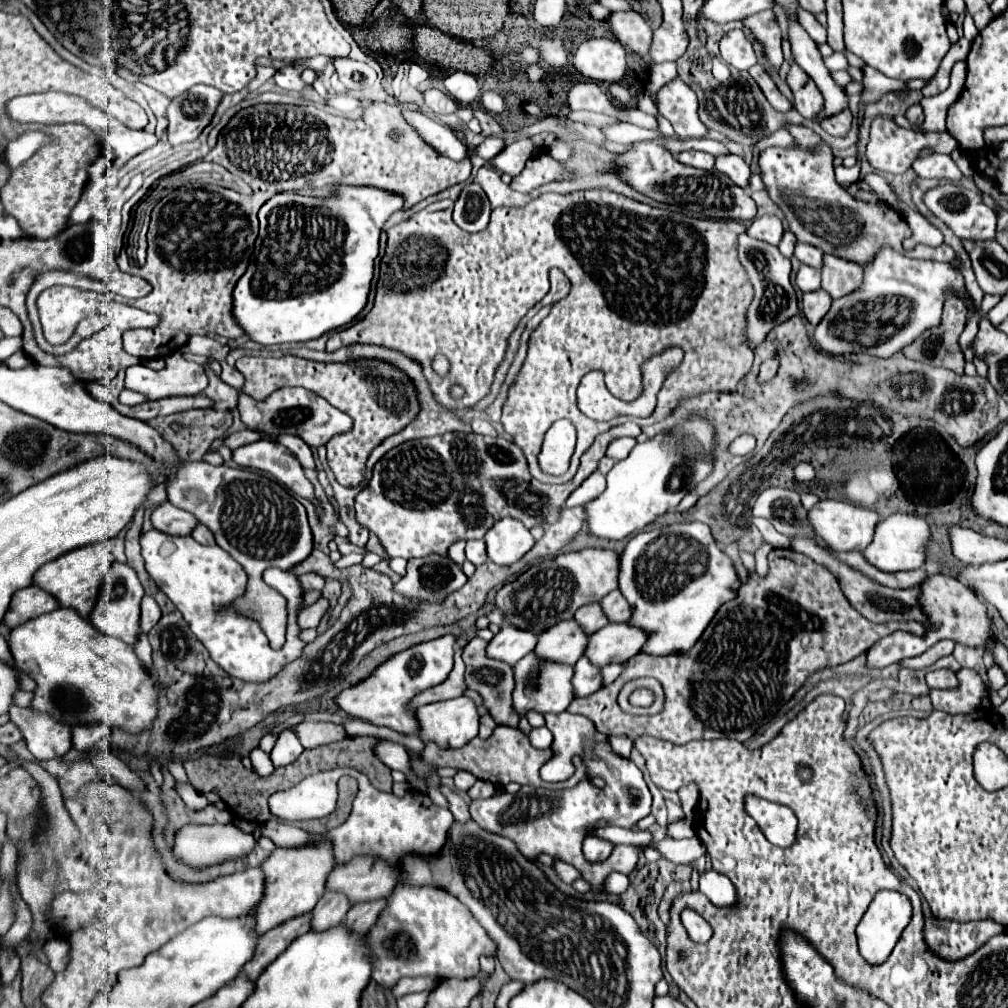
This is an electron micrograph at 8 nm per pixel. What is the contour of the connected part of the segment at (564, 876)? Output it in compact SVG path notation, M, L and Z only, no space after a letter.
M555 859L553 869L555 869L555 871L557 871L557 875L561 877L561 881L565 881L565 883L573 883L575 879L579 879L579 877L581 877L581 875L571 867L571 865L563 863L561 859Z

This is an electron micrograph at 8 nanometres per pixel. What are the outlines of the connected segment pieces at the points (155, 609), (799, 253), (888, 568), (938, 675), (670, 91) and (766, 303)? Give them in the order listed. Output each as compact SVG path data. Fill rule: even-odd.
M145 595L141 601L141 631L149 633L149 629L159 621L159 617L161 617L159 605L155 603L153 597Z
M797 243L795 247L795 257L809 265L809 267L815 267L815 269L821 269L821 259L823 259L823 251L817 249L817 247L811 247L811 245L805 245L805 243Z
M897 513L897 515L891 515L877 523L875 537L863 553L865 553L865 559L869 563L873 563L873 567L877 567L879 571L885 571L885 573L911 571L911 569L923 567L927 539L929 539L929 525L925 523L925 519L915 517L915 515Z
M951 669L931 671L926 675L925 680L930 689L951 689L951 687L957 687L957 677L955 677L955 671L951 671Z
M679 77L665 85L656 97L651 94L651 99L658 112L671 122L679 139L701 138L708 133L699 119L697 95Z
M747 233L739 235L739 259L749 275L753 289L755 289L753 303L749 305L749 311L747 311L747 337L751 339L751 345L755 347L757 343L761 343L765 339L765 335L775 325L779 325L781 321L799 313L795 289L789 281L791 261L787 257L783 257L775 245L751 239Z

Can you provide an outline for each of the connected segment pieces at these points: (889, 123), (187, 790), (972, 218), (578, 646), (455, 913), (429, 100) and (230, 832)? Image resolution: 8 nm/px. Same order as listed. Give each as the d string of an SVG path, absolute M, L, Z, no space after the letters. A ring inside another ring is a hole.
M877 117L871 123L871 139L866 146L865 158L877 171L901 174L911 167L911 163L915 161L917 153L923 147L933 147L935 151L951 153L957 147L957 141L947 131L943 135L941 133L925 133L923 135L923 133L899 127L891 117Z
M177 783L177 791L179 791L181 799L185 801L185 805L187 805L191 811L201 811L201 809L205 809L205 805L209 803L205 795L201 795L201 793L197 793L197 791L193 789L193 785L181 785L181 783Z
M943 185L937 189L927 191L925 203L931 213L941 217L959 239L973 239L973 241L989 241L997 235L997 217L991 207L987 207L979 193L965 189L961 185Z
M571 619L549 627L549 631L543 631L533 653L537 655L537 659L545 659L549 663L567 663L569 667L573 667L583 655L585 645L587 635Z
M405 881L395 885L387 897L385 911L381 911L377 923L363 935L363 943L369 949L369 961L373 963L371 979L383 989L391 989L401 977L429 975L435 979L471 979L479 973L479 955L495 955L495 943L455 895L433 885L411 885Z
M427 89L421 93L425 99L425 105L433 111L433 113L453 113L457 109L457 103L443 91L439 89Z
M185 825L177 837L175 837L175 853L181 861L193 865L193 867L205 867L213 863L221 863L231 857L241 857L247 855L255 847L255 839L249 833L243 833L237 825Z

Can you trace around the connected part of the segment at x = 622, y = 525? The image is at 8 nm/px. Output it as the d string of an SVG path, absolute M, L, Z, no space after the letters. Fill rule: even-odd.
M699 417L687 421L683 431L675 435L653 437L647 443L639 443L627 459L617 461L607 473L607 489L583 507L589 535L621 541L627 535L647 527L669 509L675 509L679 501L711 473L713 445L713 429Z

